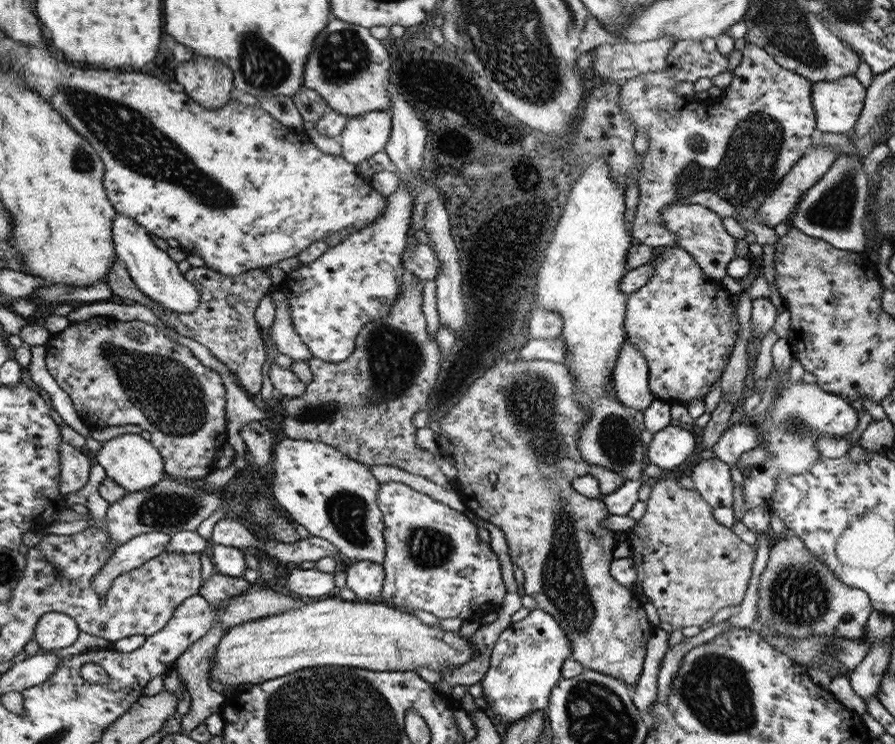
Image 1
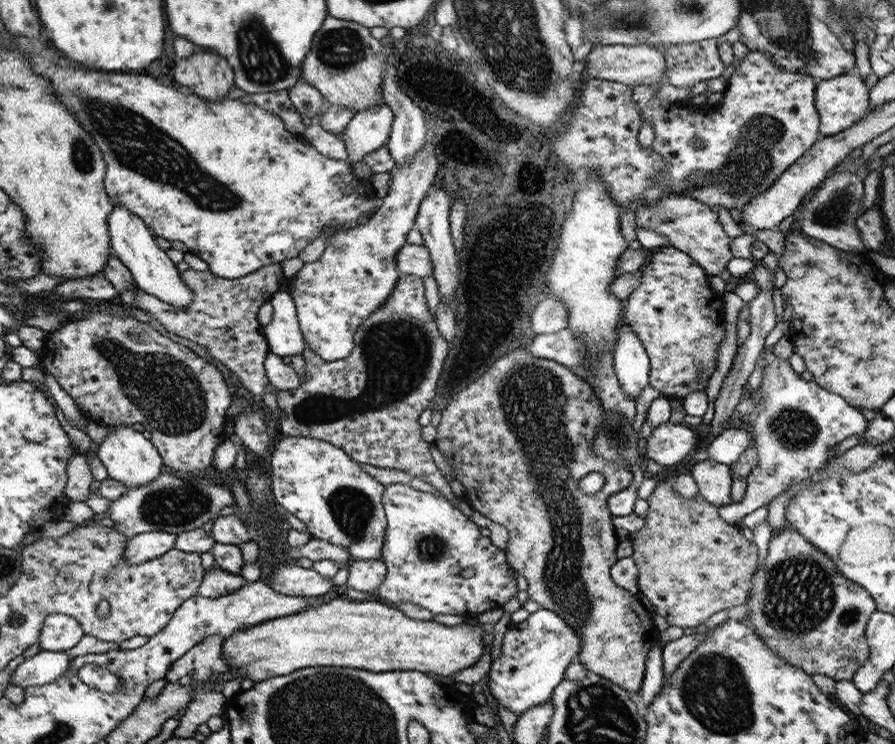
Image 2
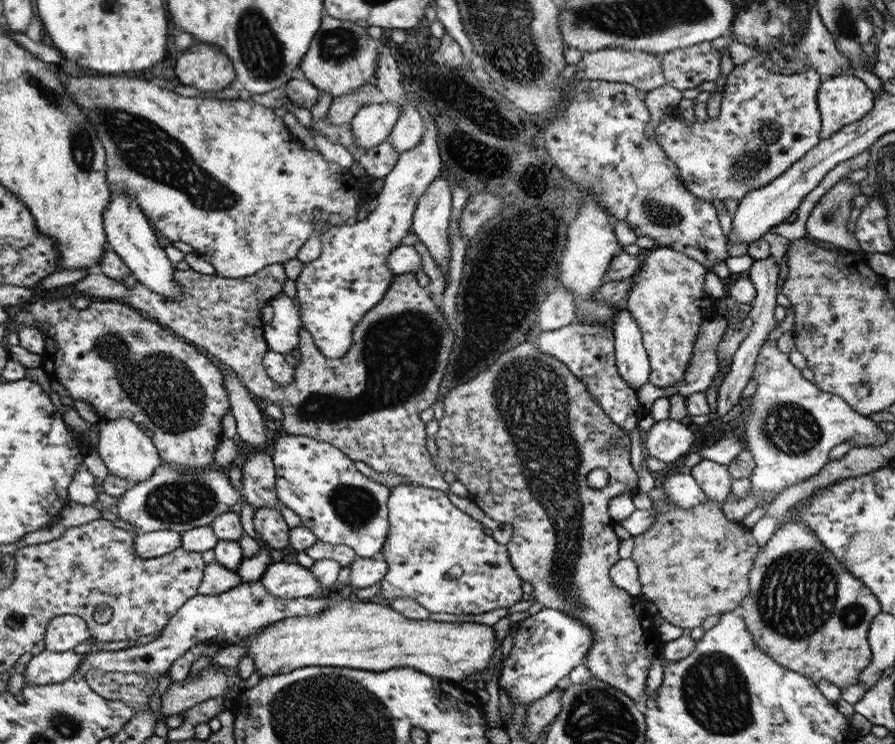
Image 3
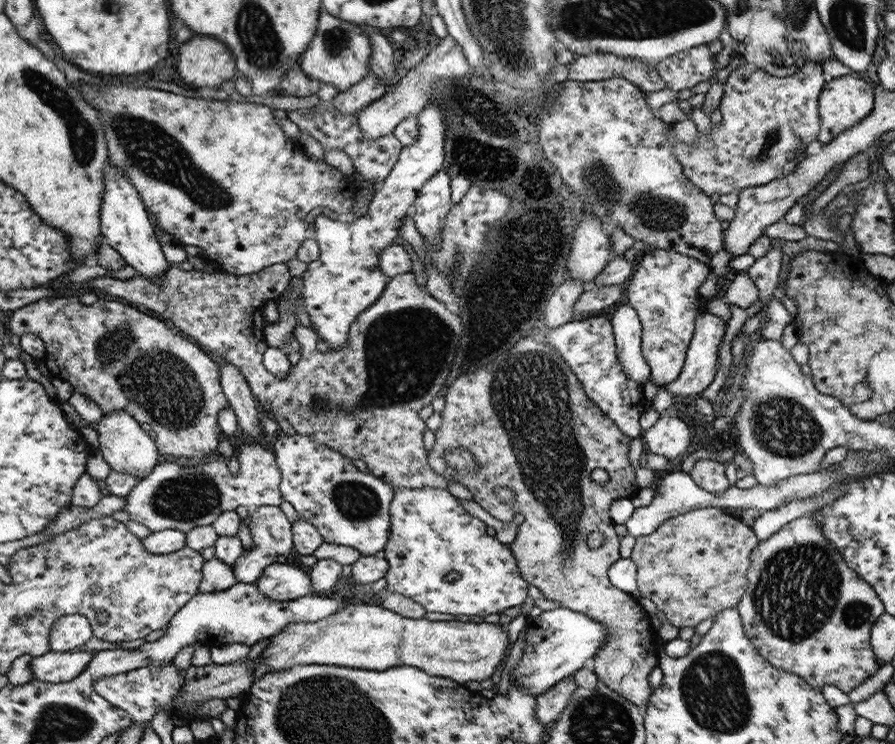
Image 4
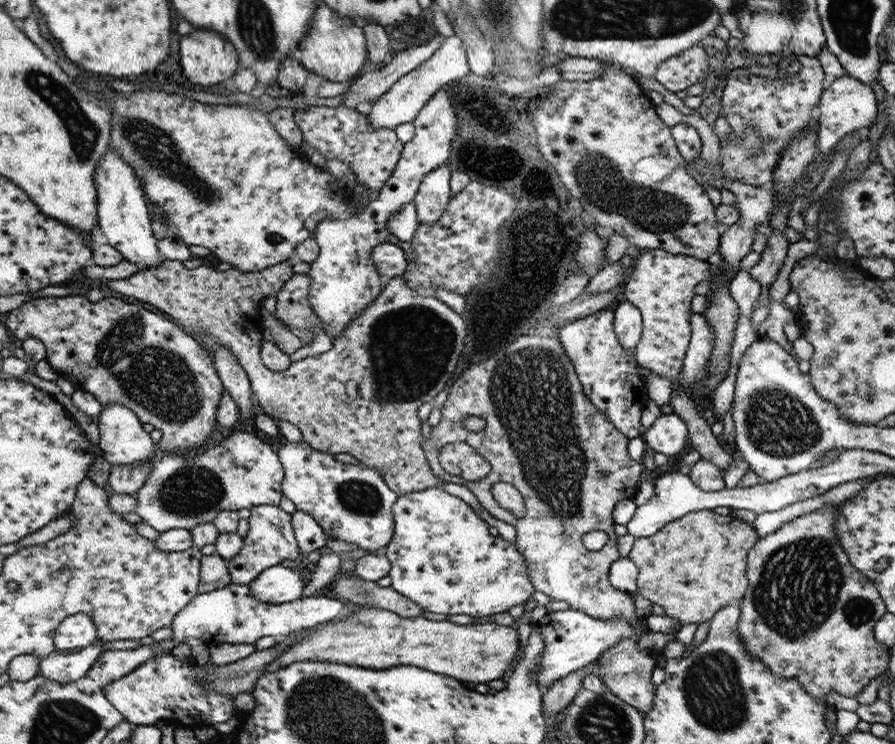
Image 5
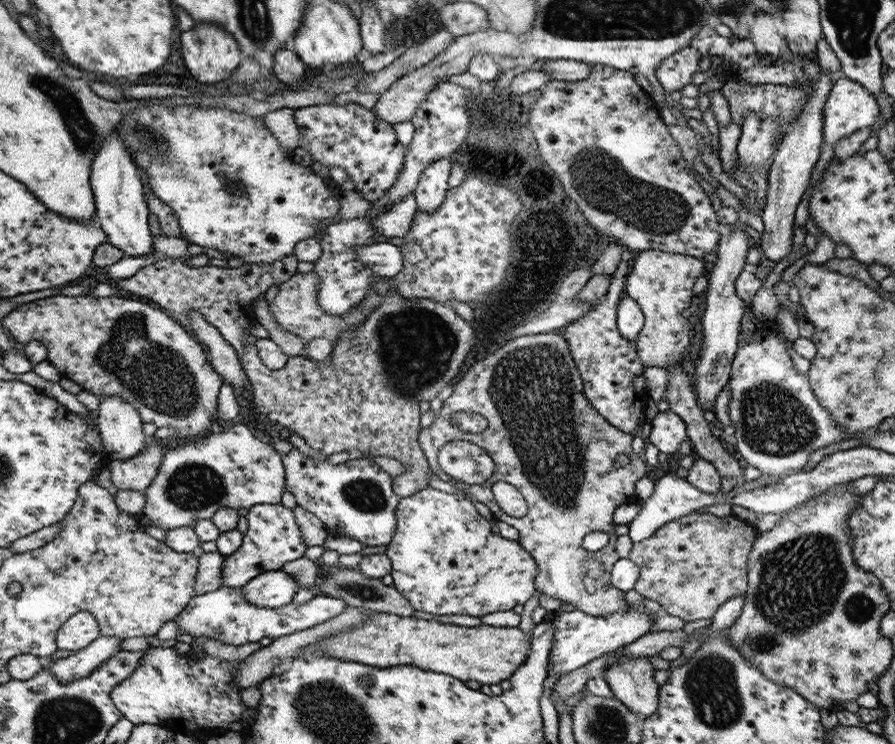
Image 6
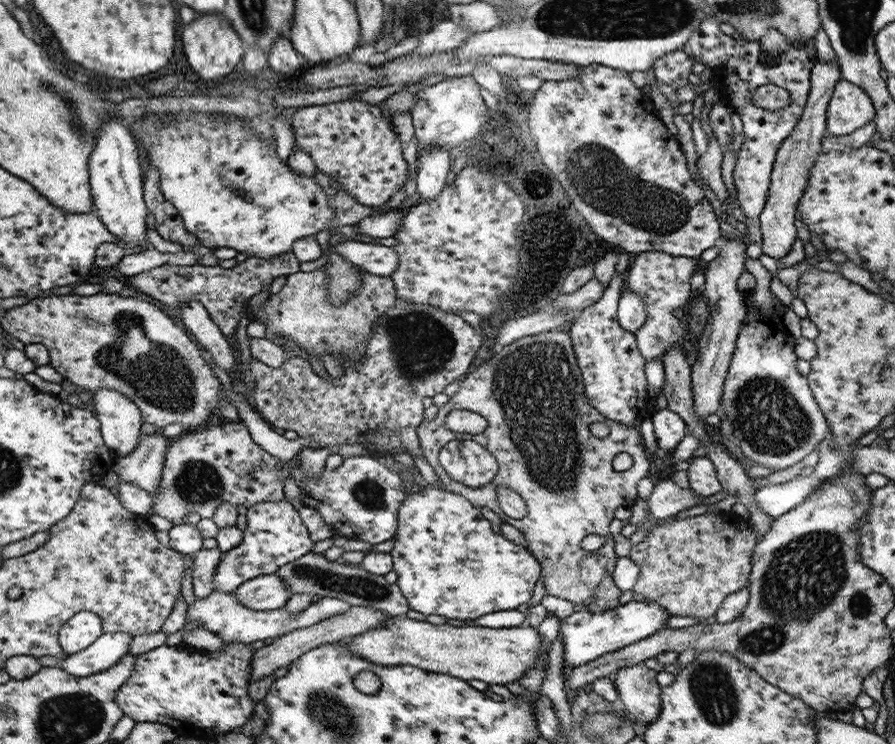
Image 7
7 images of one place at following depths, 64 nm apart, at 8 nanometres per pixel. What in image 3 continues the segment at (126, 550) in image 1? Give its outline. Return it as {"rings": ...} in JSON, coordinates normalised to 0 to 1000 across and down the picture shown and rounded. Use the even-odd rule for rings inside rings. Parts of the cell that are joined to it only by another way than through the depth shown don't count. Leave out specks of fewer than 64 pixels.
{"rings":[[[193,712],[154,716],[152,723],[153,741],[159,750],[178,749],[202,734],[202,716]]]}

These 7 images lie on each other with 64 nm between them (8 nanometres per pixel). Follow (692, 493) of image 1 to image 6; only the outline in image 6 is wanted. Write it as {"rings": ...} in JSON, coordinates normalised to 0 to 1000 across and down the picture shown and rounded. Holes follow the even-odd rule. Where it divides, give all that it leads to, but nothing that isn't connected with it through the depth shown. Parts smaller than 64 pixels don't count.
{"rings":[[[778,690],[742,703],[724,723],[707,731],[703,750],[714,761],[708,793],[718,802],[733,806],[749,828],[766,836],[796,831],[806,812],[835,794],[836,746],[849,715],[840,704],[817,691],[802,695],[793,690]]]}

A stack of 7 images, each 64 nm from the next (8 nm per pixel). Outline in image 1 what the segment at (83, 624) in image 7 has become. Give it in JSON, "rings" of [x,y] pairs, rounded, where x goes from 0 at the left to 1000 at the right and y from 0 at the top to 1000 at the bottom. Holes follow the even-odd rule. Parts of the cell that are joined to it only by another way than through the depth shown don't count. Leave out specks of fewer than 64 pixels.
{"rings":[[[54,823],[44,833],[38,860],[45,871],[58,875],[80,868],[89,852],[87,836],[78,827]]]}

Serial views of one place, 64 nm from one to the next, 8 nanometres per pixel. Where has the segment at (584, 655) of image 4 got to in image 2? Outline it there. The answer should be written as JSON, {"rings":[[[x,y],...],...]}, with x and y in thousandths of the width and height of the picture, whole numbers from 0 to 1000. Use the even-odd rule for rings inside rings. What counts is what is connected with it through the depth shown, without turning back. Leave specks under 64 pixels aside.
{"rings":[[[608,816],[593,824],[584,836],[571,837],[561,862],[560,879],[555,888],[550,890],[545,906],[545,923],[555,942],[556,952],[563,950],[580,964],[594,949],[610,946],[619,926],[629,917],[632,899],[645,887],[650,875],[650,863],[646,855],[647,852],[627,828]]]}

